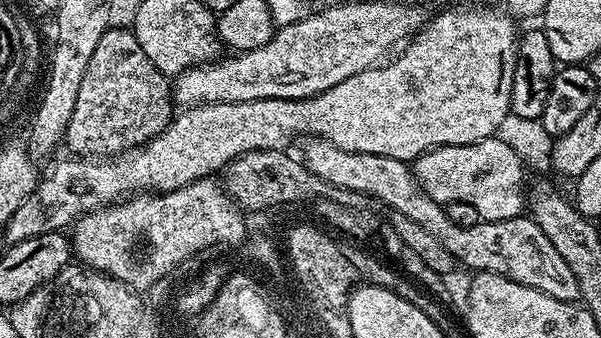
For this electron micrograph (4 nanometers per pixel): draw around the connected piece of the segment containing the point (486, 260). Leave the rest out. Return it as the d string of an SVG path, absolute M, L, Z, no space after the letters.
M311 138L301 153L301 159L307 169L331 184L334 188L344 188L360 192L372 201L380 200L391 212L405 214L405 218L413 218L417 226L429 230L449 254L455 256L460 265L471 268L472 273L488 272L501 274L513 282L521 282L521 286L533 286L533 290L541 290L541 294L549 294L558 300L580 299L577 278L573 278L573 270L569 270L565 258L557 254L553 242L545 238L541 226L531 220L530 215L520 214L508 220L485 220L480 223L461 228L447 216L444 205L433 202L429 194L419 187L412 169L404 161L397 158L385 158L377 154L350 152L333 146L333 142Z

